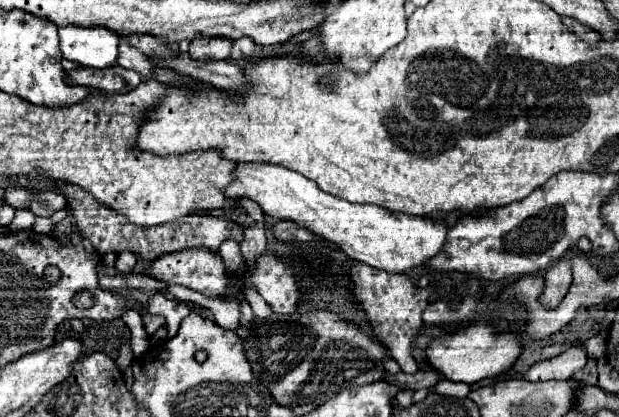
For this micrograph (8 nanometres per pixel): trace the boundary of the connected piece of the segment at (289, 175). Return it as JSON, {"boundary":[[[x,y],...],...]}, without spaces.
{"boundary":[[[238,163],[236,179],[226,193],[232,199],[250,197],[266,215],[298,221],[298,225],[306,225],[306,229],[322,239],[340,245],[348,257],[388,273],[408,273],[424,265],[444,249],[448,237],[448,225],[444,221],[394,213],[378,205],[354,205],[346,199],[324,193],[314,181],[296,171],[270,163]]]}

